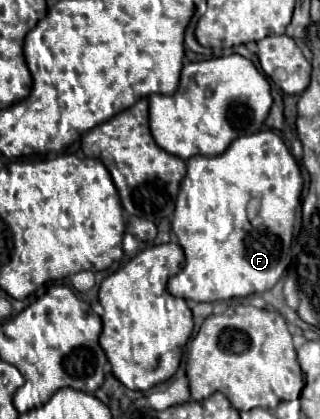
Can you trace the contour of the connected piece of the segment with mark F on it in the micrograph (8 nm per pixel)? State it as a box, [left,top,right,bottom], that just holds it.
[169,130,303,302]

